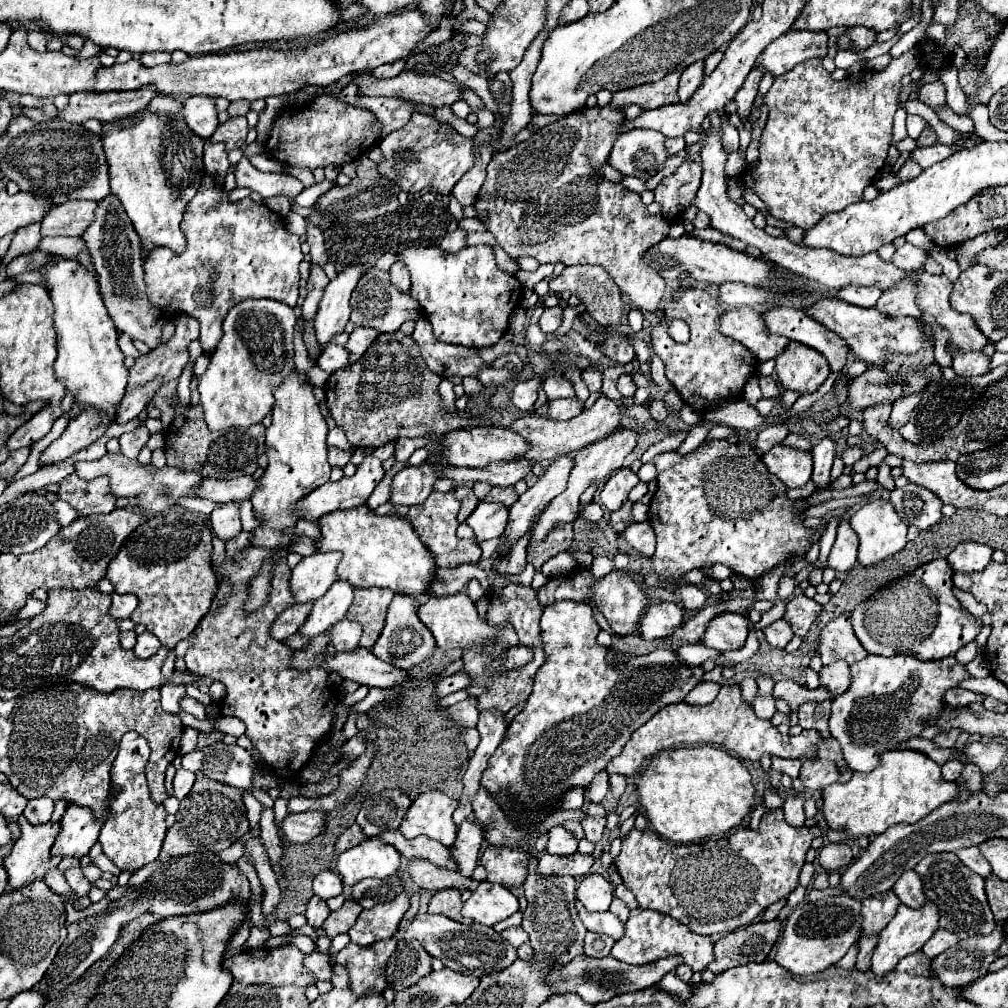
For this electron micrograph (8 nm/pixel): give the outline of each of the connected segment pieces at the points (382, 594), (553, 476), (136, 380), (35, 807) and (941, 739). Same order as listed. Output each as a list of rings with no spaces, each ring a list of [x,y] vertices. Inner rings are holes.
[[[381,587],[355,589],[355,599],[351,603],[351,609],[347,611],[347,619],[353,619],[363,625],[363,637],[359,641],[361,647],[371,649],[379,639],[385,625],[387,607],[393,595],[395,593],[391,589],[381,589]]]
[[[563,455],[563,457],[553,459],[553,463],[543,471],[539,481],[519,497],[519,501],[509,511],[509,523],[505,529],[505,535],[509,539],[509,547],[505,551],[501,551],[499,555],[491,557],[489,565],[493,565],[497,559],[505,557],[509,553],[511,545],[515,541],[519,541],[529,531],[533,517],[543,507],[547,507],[553,497],[557,497],[565,489],[567,477],[569,477],[573,465],[575,465],[575,459],[571,455]]]
[[[181,315],[177,321],[177,331],[171,337],[171,341],[165,343],[163,347],[149,351],[147,355],[141,355],[135,361],[135,367],[129,371],[127,389],[145,385],[155,377],[163,377],[165,383],[177,379],[185,363],[189,361],[187,345],[197,337],[199,337],[199,321],[195,321],[189,315]]]
[[[37,797],[37,799],[31,799],[27,809],[23,811],[23,815],[33,823],[47,823],[51,819],[51,813],[53,813],[53,801],[47,799],[47,797]]]
[[[951,729],[951,731],[947,731],[947,733],[939,733],[939,735],[935,735],[931,741],[937,745],[937,747],[953,747],[955,745],[955,741],[957,741],[957,737],[959,737],[959,729]]]

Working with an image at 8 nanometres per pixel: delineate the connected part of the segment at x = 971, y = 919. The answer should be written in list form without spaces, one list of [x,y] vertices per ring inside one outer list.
[[[929,853],[917,867],[923,893],[939,907],[939,927],[955,933],[961,941],[973,935],[987,935],[995,927],[995,917],[985,897],[985,879],[967,869],[955,853]]]

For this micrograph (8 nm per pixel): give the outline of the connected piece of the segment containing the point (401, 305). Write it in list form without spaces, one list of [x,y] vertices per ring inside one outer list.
[[[371,269],[363,281],[357,283],[353,295],[351,295],[351,323],[359,325],[359,327],[371,327],[371,329],[379,329],[379,333],[393,333],[397,331],[405,321],[417,321],[421,317],[419,311],[419,303],[407,295],[401,293],[391,281],[389,281],[389,273],[383,273],[379,269]]]

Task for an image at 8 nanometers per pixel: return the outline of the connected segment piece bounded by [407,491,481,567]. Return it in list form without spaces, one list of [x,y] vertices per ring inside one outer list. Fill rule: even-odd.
[[[433,491],[425,503],[409,507],[407,521],[411,521],[413,529],[419,533],[419,539],[423,541],[423,545],[435,555],[437,567],[457,567],[457,565],[479,561],[479,557],[481,557],[481,547],[475,541],[465,541],[455,535],[457,525],[459,525],[457,511],[459,511],[459,501],[455,499],[453,491],[447,491],[447,493]]]

